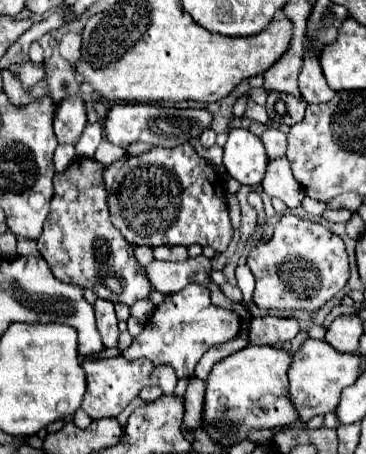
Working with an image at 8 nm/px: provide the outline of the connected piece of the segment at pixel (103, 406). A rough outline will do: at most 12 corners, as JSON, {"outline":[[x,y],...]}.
{"outline":[[148,359],[82,361],[92,419],[116,417],[144,387],[172,395],[176,371]]}

